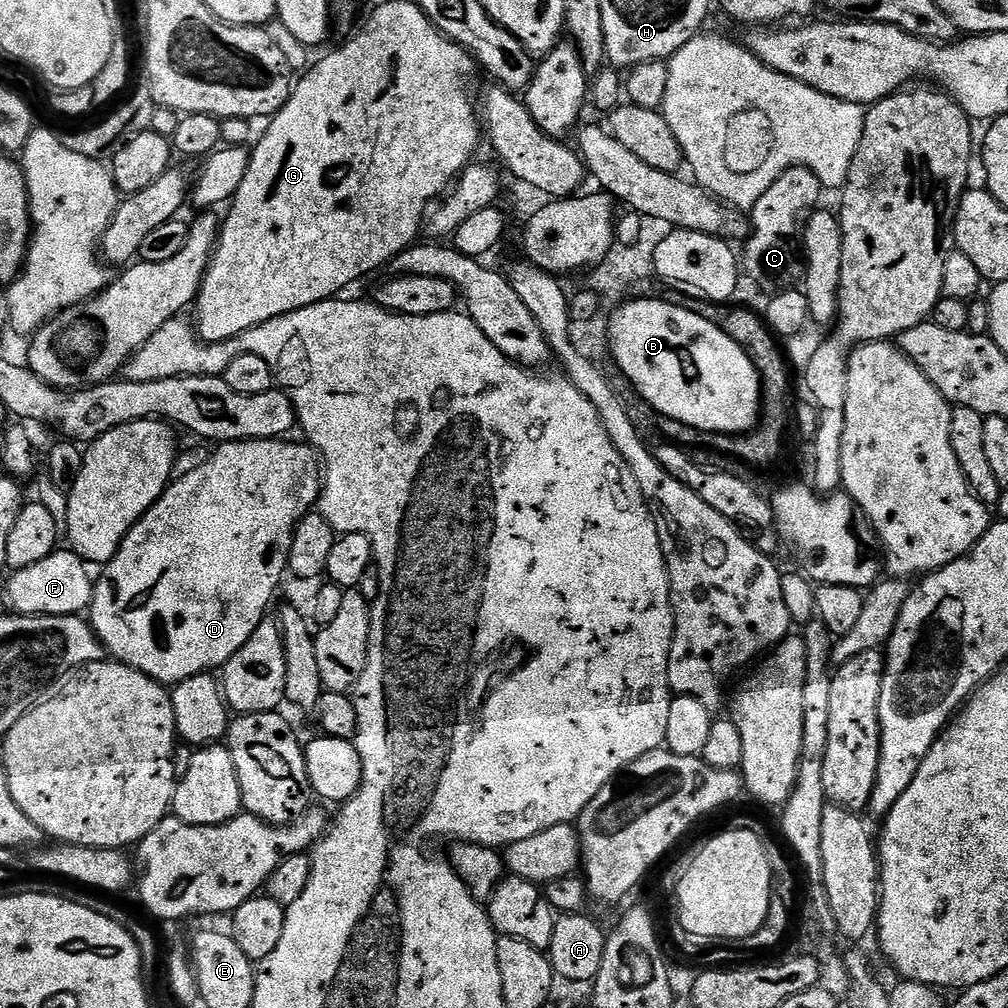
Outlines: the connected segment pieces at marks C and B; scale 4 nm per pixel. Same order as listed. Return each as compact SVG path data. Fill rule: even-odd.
M809 168L786 170L766 190L762 198L750 209L751 232L742 248L742 268L752 280L757 280L768 294L791 289L801 283L806 272L802 259L802 233L804 222L817 211L822 193L820 179Z
M664 300L626 303L608 320L610 356L654 411L700 432L739 436L755 429L762 415L760 375L717 321Z

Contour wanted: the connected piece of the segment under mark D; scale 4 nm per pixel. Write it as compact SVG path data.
M291 439L278 440L230 440L219 445L220 448L211 453L209 460L198 470L191 471L181 480L172 480L168 489L160 495L160 500L145 514L134 527L124 535L122 546L114 554L110 563L103 565L104 572L95 581L92 589L92 603L90 605L90 623L96 631L97 638L104 643L105 653L111 659L120 661L121 664L130 666L150 678L154 678L165 686L181 684L186 678L203 676L213 670L223 669L224 663L258 630L258 626L266 618L264 612L280 579L288 572L288 555L290 542L296 529L296 524L302 517L308 515L317 507L322 487L322 464L318 459L317 449L307 442L291 444Z

